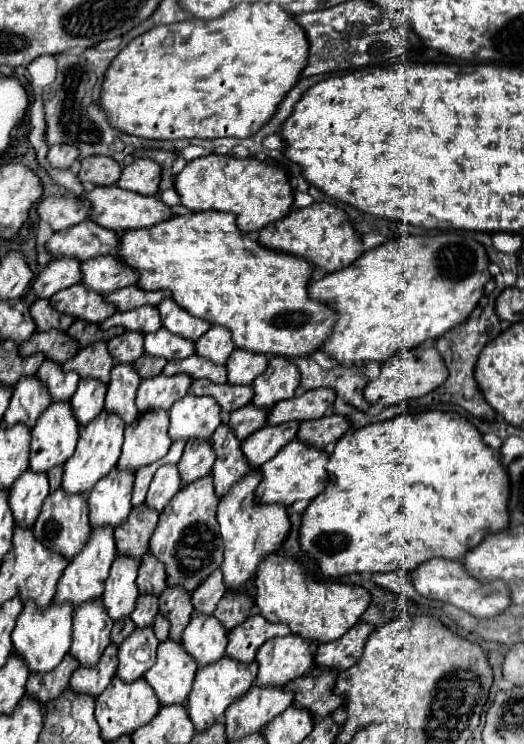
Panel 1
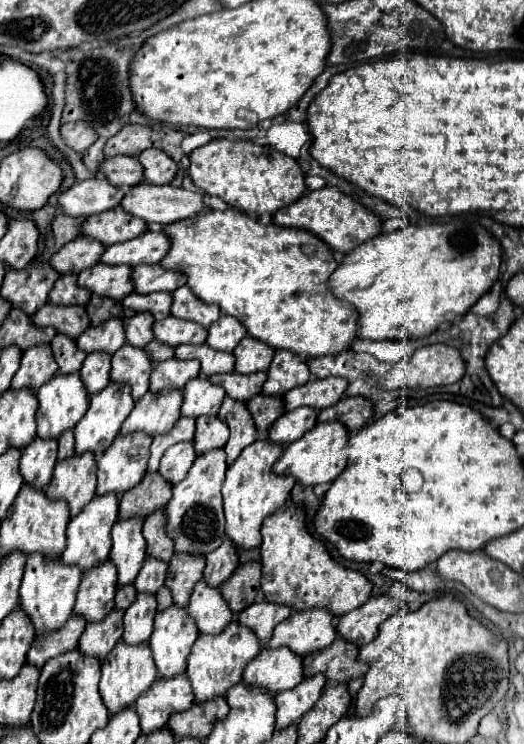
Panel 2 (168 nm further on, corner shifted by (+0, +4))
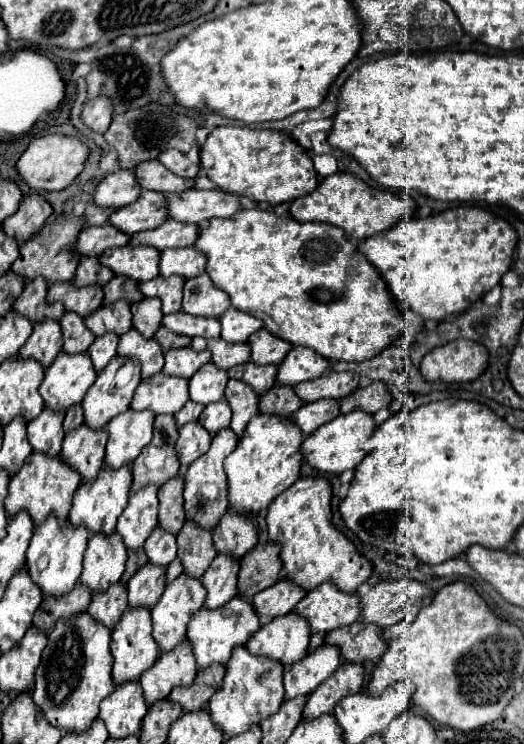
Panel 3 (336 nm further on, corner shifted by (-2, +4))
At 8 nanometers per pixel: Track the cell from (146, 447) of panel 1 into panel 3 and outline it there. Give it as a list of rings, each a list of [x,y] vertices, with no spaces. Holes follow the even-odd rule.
[[[160,371],[160,375],[152,375],[152,379],[142,379],[142,383],[138,385],[138,389],[134,393],[130,407],[136,411],[152,409],[154,413],[178,413],[188,399],[190,399],[188,397],[188,379],[170,377],[170,375],[164,375]]]

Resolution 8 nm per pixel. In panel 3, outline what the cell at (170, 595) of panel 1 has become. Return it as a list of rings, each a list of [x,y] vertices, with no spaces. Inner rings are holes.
[[[186,521],[178,533],[178,559],[182,561],[184,571],[192,577],[202,577],[216,555],[212,531],[204,531]]]

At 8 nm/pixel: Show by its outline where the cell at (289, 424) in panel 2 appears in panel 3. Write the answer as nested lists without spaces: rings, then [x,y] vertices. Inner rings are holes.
[[[322,399],[322,401],[314,401],[314,403],[306,403],[304,407],[300,407],[300,411],[296,411],[296,425],[302,429],[304,435],[314,433],[320,425],[336,419],[340,415],[340,405],[334,399]]]

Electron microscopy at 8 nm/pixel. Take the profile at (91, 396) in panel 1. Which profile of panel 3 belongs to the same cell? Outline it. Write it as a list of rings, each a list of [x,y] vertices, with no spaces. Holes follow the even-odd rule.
[[[108,333],[108,335],[96,337],[96,341],[92,343],[92,347],[88,349],[96,371],[102,371],[102,369],[110,363],[110,359],[116,355],[118,339],[120,339],[120,337],[118,337],[116,333]]]

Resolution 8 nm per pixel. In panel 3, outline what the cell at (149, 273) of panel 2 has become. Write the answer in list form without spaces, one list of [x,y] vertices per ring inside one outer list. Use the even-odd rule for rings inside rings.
[[[174,247],[160,255],[160,275],[184,275],[186,279],[206,271],[206,255],[194,247]]]

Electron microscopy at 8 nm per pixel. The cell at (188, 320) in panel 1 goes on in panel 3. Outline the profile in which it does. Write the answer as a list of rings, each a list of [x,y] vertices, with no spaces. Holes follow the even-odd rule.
[[[206,273],[192,277],[184,285],[182,311],[198,317],[220,317],[232,305],[228,293],[218,289]]]

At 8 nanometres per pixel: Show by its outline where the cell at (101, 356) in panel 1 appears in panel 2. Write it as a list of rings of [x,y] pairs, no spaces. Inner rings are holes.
[[[108,319],[98,327],[88,327],[88,331],[84,331],[76,339],[76,345],[80,351],[86,351],[86,353],[102,351],[108,355],[114,355],[124,343],[126,339],[124,339],[124,327],[120,319]]]

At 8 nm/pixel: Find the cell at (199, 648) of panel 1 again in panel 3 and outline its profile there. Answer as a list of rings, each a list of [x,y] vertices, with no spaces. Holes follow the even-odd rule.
[[[220,553],[210,563],[206,573],[202,575],[202,583],[208,589],[206,605],[210,609],[216,609],[216,607],[224,605],[226,601],[230,601],[238,593],[236,591],[238,569],[240,569],[240,561],[236,557],[224,555],[224,553]]]

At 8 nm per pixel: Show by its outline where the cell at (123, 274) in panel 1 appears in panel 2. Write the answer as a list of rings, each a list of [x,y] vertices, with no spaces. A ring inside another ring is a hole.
[[[142,233],[138,239],[130,239],[118,245],[106,247],[100,263],[106,265],[154,265],[166,255],[170,243],[162,233]]]

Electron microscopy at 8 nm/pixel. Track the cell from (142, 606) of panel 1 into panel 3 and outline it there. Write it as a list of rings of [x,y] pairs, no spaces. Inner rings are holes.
[[[156,525],[152,535],[144,543],[144,551],[150,563],[168,567],[176,557],[176,535],[168,535],[166,531],[160,531],[160,525]]]

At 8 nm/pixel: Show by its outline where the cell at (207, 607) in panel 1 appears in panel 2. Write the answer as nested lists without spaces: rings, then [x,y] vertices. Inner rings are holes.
[[[224,539],[224,543],[212,551],[206,557],[206,569],[204,569],[204,581],[210,587],[220,587],[238,567],[238,553],[230,539]]]

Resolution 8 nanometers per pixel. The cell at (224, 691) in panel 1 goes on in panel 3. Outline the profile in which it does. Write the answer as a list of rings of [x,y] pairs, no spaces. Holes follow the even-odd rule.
[[[240,595],[232,597],[228,603],[224,603],[218,609],[200,607],[200,611],[196,611],[196,615],[188,623],[188,639],[192,643],[198,667],[204,669],[210,663],[228,663],[232,649],[236,645],[246,645],[250,635],[254,631],[258,631],[258,627],[260,627],[260,619],[258,619],[252,603],[248,603]]]

